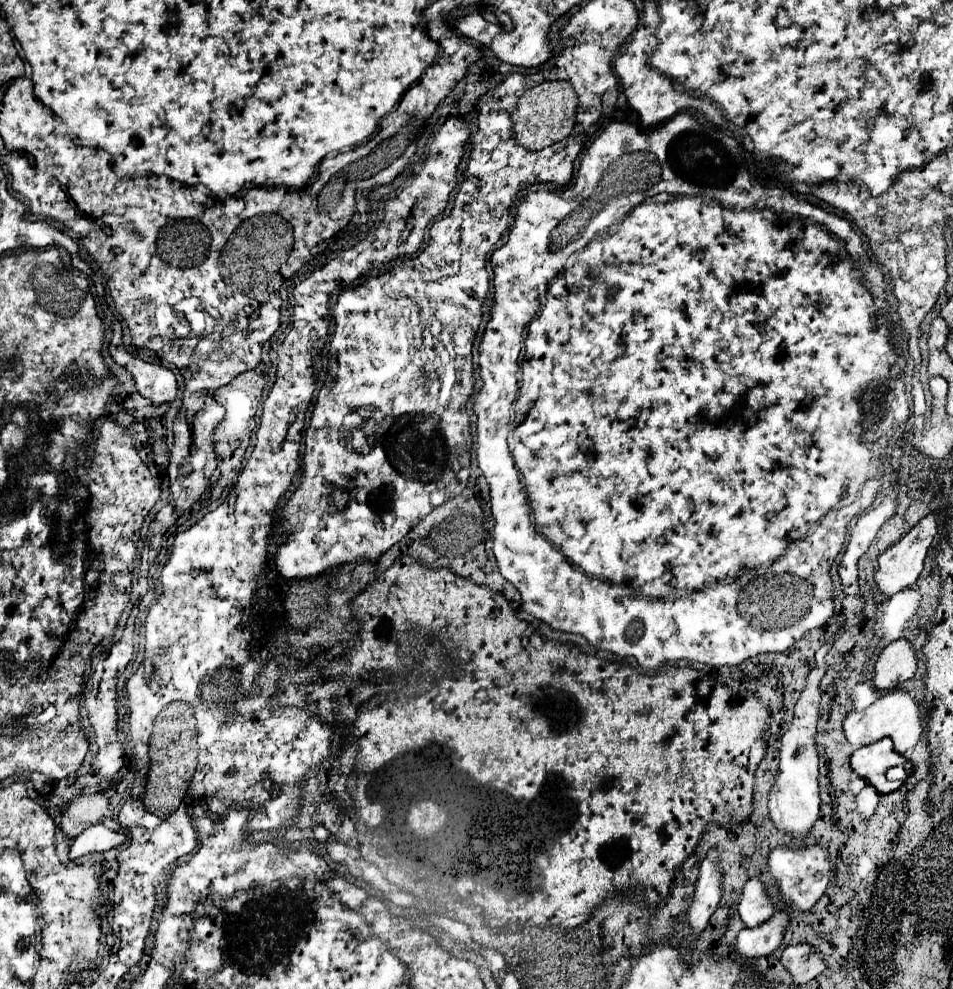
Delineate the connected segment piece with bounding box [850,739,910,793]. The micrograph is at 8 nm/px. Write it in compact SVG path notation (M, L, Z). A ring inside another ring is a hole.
M880 739L872 745L858 749L852 755L850 765L860 777L868 779L870 785L874 785L880 793L892 793L904 781L888 781L886 771L896 765L910 765L910 761L894 749L890 739Z

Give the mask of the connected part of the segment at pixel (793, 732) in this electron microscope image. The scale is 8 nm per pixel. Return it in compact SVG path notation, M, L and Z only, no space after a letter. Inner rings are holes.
M827 642L815 654L816 669L810 671L806 689L802 691L796 709L792 727L782 735L782 751L780 751L780 771L776 777L776 785L770 791L770 819L780 831L792 835L794 841L800 841L808 835L810 827L818 819L820 809L820 791L818 791L818 749L816 749L816 725L820 719L820 679L826 673L826 655L831 648Z

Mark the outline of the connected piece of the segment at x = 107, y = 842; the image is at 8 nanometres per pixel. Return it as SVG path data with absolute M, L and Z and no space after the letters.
M92 825L92 827L88 827L86 831L82 831L74 839L74 843L70 847L70 859L74 861L74 859L78 859L82 855L88 855L88 853L108 851L112 847L120 847L124 841L126 841L124 833L110 831L104 825Z

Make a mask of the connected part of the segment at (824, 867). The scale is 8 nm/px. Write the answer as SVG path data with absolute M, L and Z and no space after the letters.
M808 845L808 847L776 847L768 857L770 873L780 883L780 899L786 901L792 911L810 911L812 905L824 895L830 883L830 853L824 845Z

